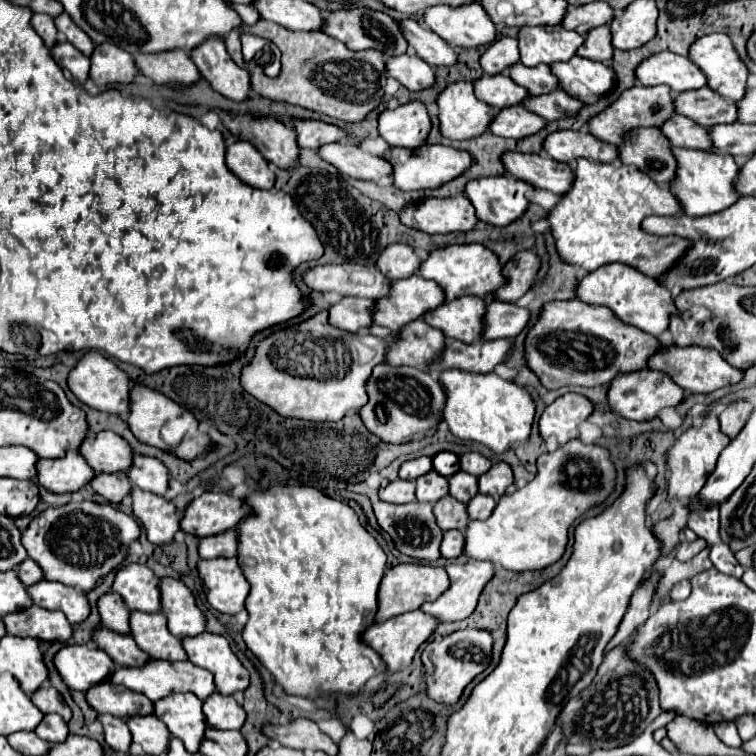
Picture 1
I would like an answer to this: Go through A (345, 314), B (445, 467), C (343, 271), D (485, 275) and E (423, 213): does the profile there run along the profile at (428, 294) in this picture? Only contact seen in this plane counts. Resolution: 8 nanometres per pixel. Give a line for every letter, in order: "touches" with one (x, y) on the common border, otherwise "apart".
A: touches (375, 311)
B: apart
C: touches (389, 293)
D: touches (434, 281)
E: apart

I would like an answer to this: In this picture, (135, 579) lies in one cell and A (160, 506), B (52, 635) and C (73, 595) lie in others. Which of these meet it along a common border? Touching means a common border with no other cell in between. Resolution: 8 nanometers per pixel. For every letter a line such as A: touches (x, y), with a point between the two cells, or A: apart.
A: apart
B: apart
C: apart

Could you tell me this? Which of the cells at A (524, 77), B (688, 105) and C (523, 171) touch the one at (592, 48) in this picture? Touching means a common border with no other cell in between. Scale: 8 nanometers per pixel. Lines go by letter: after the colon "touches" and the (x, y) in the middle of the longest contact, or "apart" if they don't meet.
A: apart
B: apart
C: apart

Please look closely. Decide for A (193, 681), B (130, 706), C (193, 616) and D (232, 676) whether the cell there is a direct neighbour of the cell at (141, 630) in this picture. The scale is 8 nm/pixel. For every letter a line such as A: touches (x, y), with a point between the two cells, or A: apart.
A: touches (169, 661)
B: apart
C: touches (167, 626)
D: touches (184, 649)

